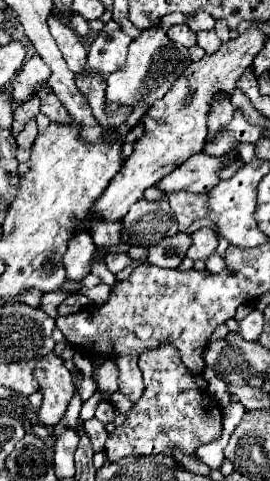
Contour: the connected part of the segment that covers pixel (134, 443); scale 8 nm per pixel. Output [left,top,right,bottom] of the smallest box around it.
[105,343,223,463]

